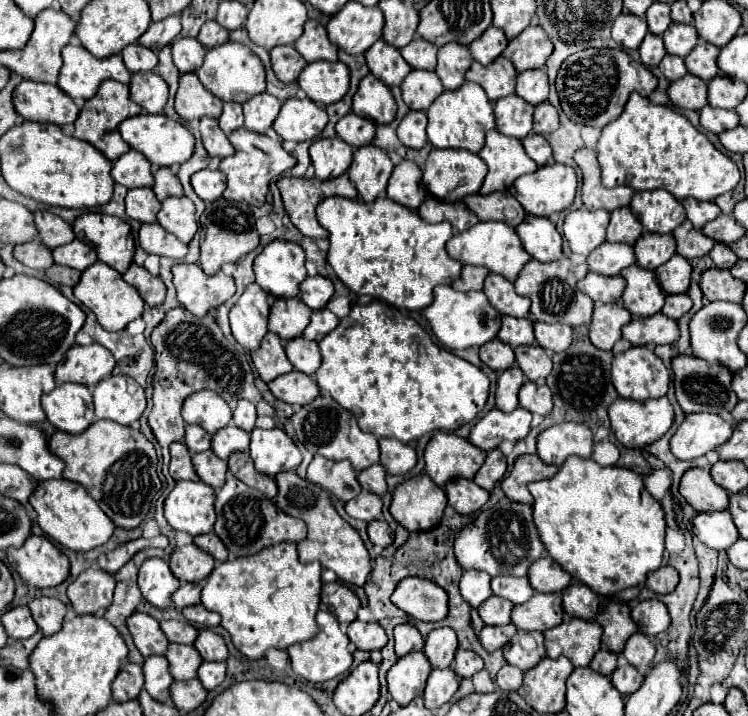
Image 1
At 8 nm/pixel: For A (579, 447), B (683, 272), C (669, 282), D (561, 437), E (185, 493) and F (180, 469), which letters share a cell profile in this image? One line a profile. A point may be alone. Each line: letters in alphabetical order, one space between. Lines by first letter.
A D
B C
E
F

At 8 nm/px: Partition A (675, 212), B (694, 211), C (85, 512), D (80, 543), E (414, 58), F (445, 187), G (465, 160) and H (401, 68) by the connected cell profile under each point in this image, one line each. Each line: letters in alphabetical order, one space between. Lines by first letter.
A
B
C D
E
F G
H

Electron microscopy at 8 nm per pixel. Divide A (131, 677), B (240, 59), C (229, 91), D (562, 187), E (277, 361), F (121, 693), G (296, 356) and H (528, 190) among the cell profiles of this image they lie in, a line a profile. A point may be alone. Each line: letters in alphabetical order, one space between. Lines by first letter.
A F
B C
D H
E
G

